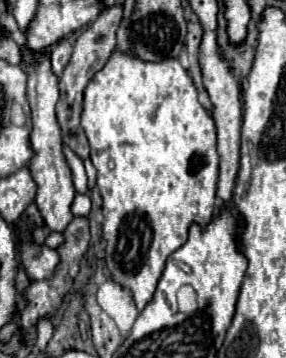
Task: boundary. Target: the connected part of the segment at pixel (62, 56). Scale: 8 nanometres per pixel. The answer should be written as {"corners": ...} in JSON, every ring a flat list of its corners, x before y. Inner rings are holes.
{"corners":[[62,39,60,45,52,51,50,55,50,63,52,63,52,71,56,77,62,75,62,69,66,67,66,63,70,61,70,55,72,55,72,45,68,39]]}

